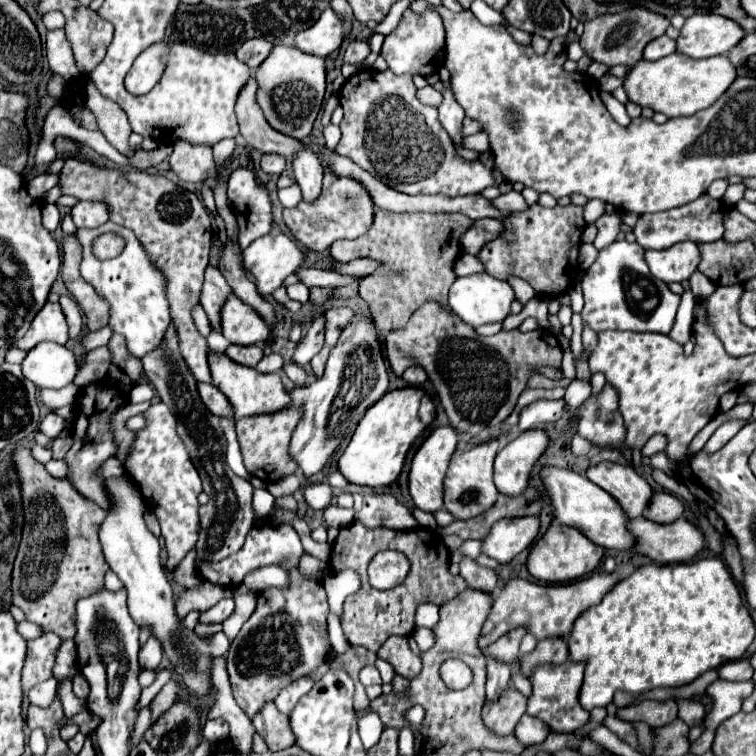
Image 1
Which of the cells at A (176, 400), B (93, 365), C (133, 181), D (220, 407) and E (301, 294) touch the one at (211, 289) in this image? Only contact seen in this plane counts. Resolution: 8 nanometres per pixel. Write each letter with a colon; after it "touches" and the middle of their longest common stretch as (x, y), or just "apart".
A: apart
B: apart
C: touches (203, 283)
D: apart
E: apart

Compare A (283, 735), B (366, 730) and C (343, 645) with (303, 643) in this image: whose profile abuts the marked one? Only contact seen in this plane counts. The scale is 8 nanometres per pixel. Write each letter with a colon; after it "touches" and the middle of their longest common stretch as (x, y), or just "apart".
A: touches (262, 707)
B: apart
C: touches (327, 631)

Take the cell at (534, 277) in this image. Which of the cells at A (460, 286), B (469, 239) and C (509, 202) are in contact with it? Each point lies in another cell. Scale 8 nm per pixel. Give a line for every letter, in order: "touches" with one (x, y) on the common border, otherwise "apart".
A: touches (495, 277)
B: touches (493, 238)
C: touches (518, 211)

